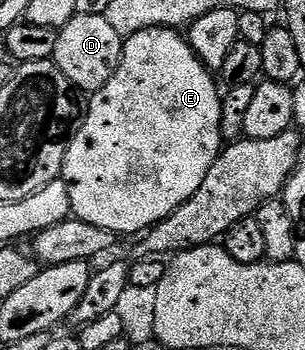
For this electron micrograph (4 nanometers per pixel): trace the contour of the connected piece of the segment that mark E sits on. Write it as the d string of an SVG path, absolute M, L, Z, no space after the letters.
M148 28L139 30L139 34L128 37L124 41L121 50L121 61L111 78L111 82L105 88L92 93L89 109L84 109L83 123L72 133L69 141L69 149L65 155L65 161L61 167L60 179L65 181L67 194L71 194L72 215L78 220L87 222L96 228L102 228L114 234L129 236L132 232L138 234L154 228L160 220L165 220L179 206L183 206L203 186L203 178L207 170L216 162L223 147L223 137L221 135L221 98L222 93L217 92L218 81L214 73L205 67L205 63L195 54L195 50L188 42L188 39L178 29L175 28Z

